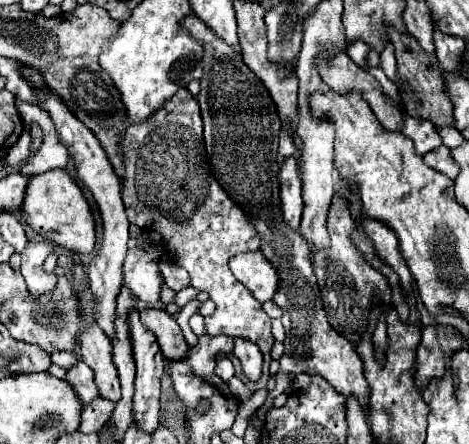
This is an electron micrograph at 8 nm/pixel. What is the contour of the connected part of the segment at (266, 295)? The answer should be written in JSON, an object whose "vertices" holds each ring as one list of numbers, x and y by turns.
{"vertices":[[261,252,237,254,229,260,229,268,233,276,241,284,245,284,259,302,267,302,273,298,279,286,279,278,275,268,271,268]]}

